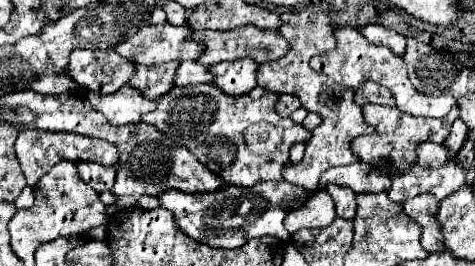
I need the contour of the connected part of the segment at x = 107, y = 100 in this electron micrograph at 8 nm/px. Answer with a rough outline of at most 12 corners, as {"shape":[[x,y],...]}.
{"shape":[[132,86],[86,98],[110,124],[138,124],[156,108]]}

